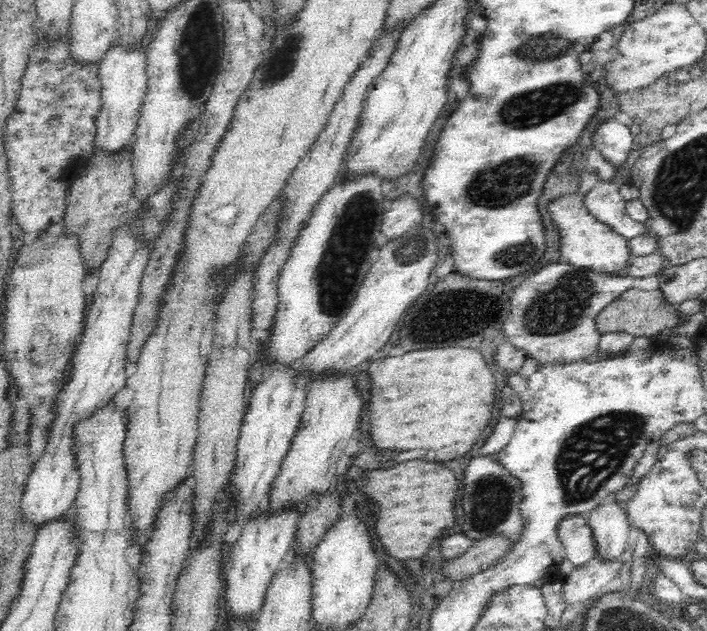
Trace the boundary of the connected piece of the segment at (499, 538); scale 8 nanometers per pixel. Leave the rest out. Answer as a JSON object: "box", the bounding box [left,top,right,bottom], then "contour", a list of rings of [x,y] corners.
{"box":[442,533,515,582],"contour":[[[504,533],[490,534],[481,539],[474,539],[466,554],[448,560],[442,569],[448,575],[448,579],[458,582],[472,573],[480,572],[493,565],[515,543]]]}

